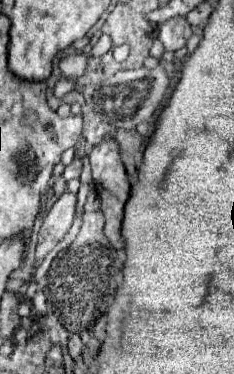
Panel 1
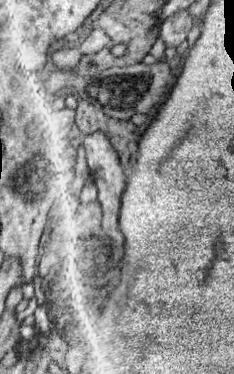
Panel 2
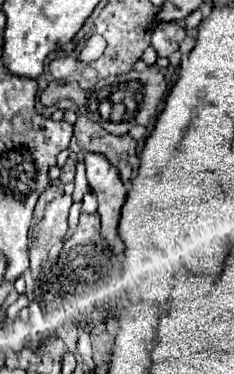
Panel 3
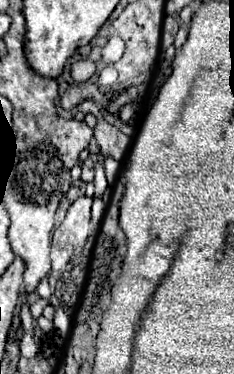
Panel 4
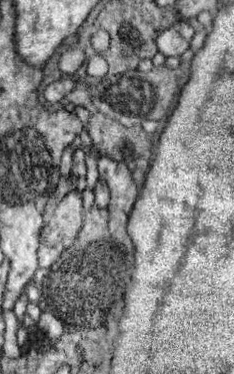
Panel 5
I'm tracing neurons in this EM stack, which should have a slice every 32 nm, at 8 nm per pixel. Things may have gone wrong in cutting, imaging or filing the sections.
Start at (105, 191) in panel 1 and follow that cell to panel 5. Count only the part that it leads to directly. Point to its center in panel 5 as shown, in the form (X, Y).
(123, 196)

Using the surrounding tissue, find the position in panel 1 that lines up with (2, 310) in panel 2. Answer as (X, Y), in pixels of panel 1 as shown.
(0, 298)

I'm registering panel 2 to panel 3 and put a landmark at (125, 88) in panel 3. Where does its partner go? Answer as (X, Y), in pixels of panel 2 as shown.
(130, 79)

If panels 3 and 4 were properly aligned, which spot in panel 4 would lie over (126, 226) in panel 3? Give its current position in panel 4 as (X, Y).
(125, 218)

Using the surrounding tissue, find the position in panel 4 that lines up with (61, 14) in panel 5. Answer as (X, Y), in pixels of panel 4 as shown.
(73, 24)

